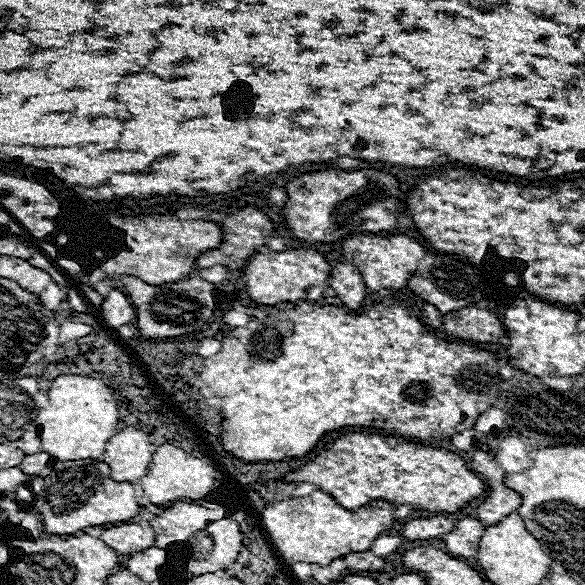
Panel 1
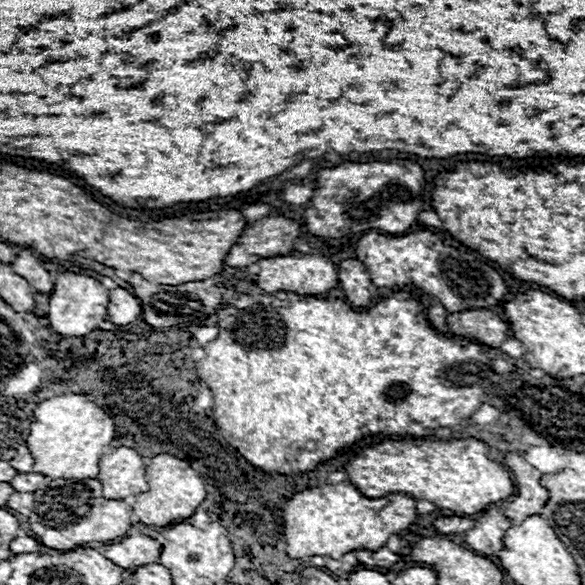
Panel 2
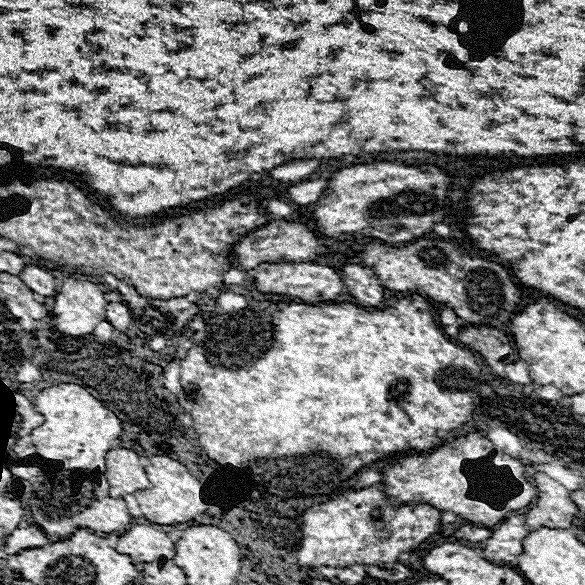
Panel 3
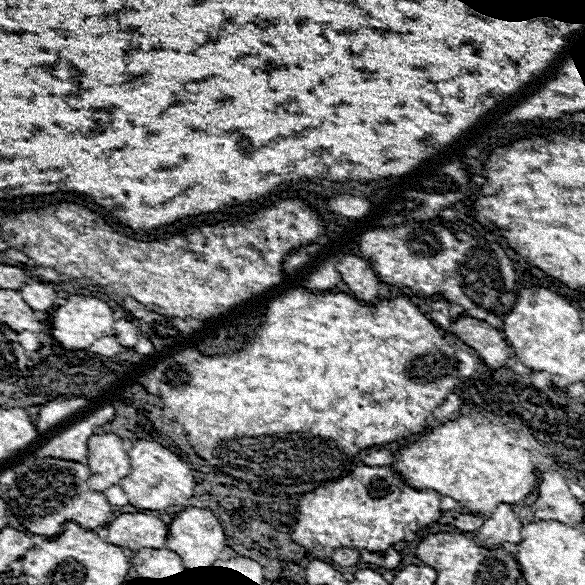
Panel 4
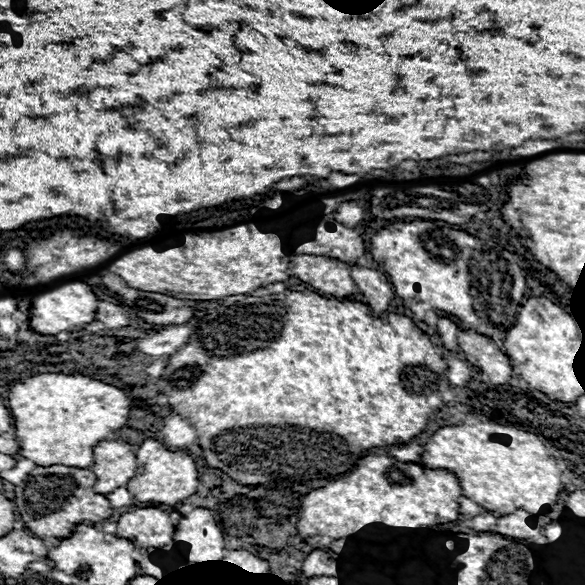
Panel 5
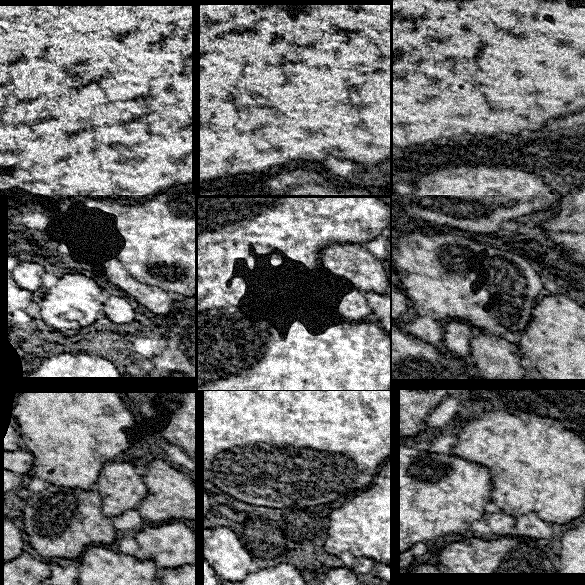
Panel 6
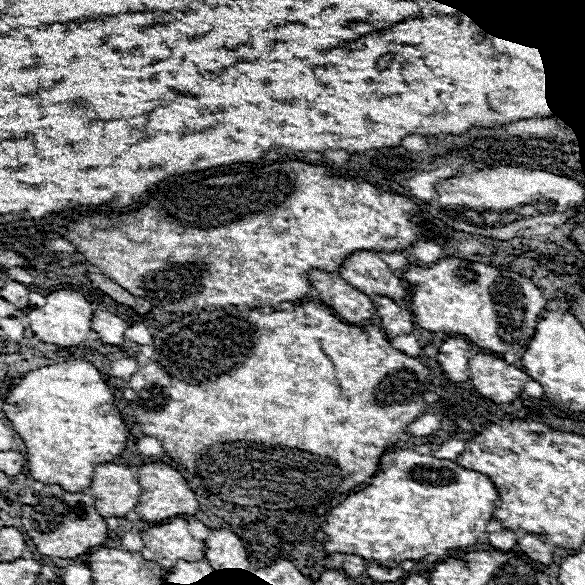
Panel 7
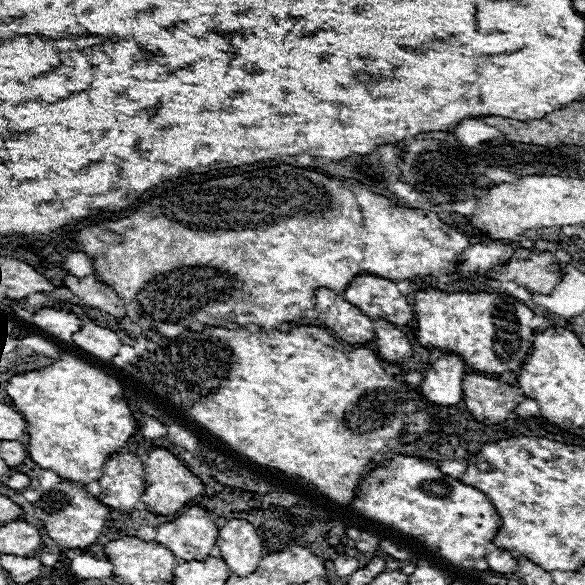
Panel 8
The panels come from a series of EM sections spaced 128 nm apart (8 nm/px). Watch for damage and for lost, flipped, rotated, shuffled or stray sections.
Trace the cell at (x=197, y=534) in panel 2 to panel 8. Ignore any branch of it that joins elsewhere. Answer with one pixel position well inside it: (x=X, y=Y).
(x=243, y=550)

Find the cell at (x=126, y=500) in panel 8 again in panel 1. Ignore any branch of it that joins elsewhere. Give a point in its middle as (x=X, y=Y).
(x=130, y=451)

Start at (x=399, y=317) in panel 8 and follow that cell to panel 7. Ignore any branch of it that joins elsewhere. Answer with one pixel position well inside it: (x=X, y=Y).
(x=367, y=270)

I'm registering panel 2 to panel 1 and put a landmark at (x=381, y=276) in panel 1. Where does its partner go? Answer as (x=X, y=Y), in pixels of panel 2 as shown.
(x=383, y=267)

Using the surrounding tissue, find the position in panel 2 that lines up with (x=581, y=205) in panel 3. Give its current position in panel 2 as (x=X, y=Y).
(x=569, y=201)

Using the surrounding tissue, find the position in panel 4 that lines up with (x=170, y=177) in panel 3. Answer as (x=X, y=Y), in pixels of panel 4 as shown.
(x=188, y=191)

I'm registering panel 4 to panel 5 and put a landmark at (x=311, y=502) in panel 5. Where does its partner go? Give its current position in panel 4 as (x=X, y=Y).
(x=313, y=511)

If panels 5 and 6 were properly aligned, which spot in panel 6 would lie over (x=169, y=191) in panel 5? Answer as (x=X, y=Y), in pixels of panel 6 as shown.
(x=158, y=171)

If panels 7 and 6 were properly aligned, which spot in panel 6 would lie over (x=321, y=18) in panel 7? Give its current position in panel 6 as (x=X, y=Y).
(x=326, y=23)

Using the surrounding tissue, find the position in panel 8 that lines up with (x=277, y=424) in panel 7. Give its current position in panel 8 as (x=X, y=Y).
(x=266, y=444)

